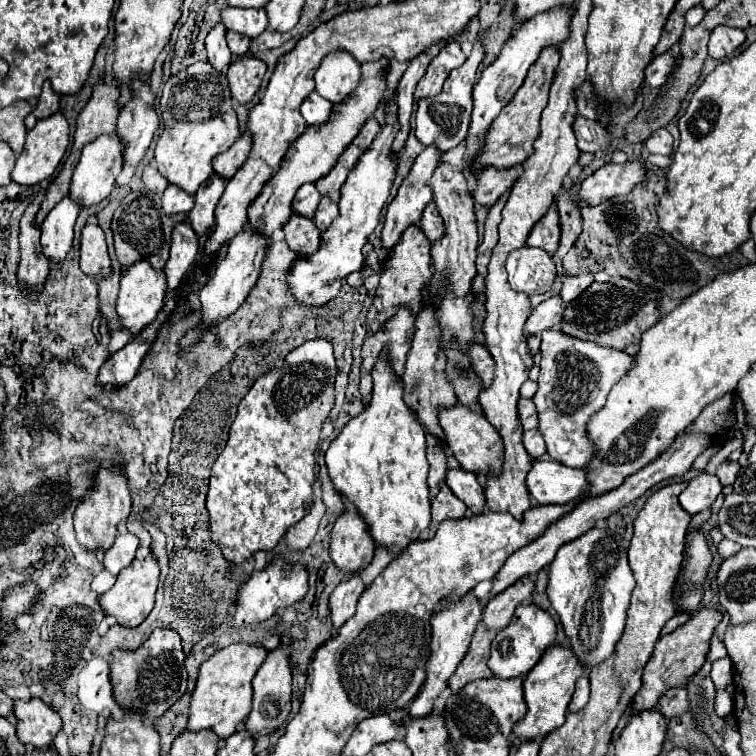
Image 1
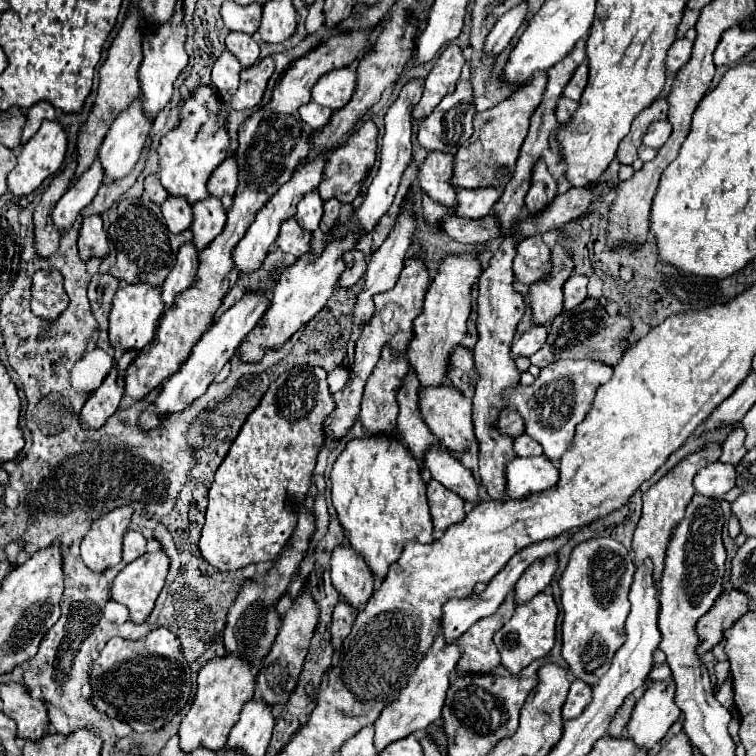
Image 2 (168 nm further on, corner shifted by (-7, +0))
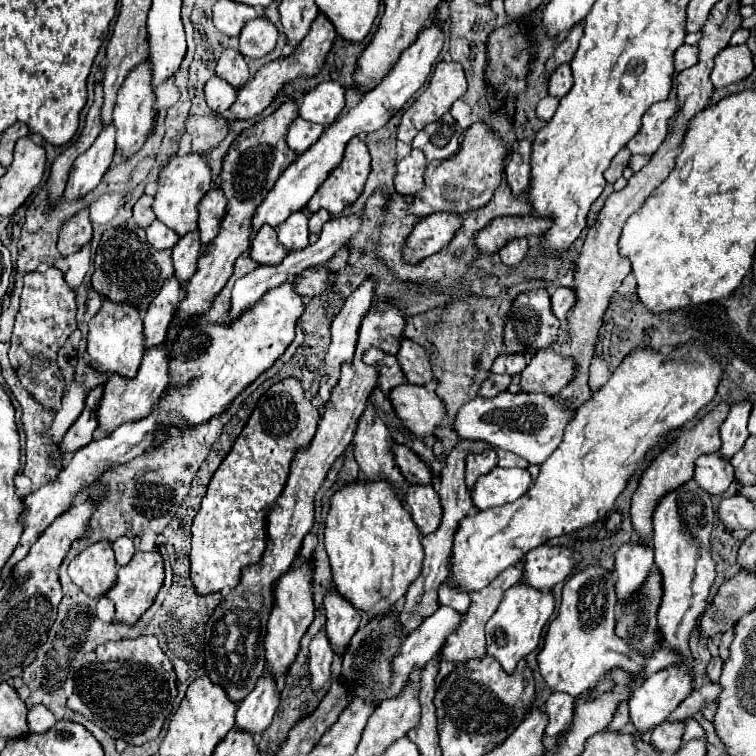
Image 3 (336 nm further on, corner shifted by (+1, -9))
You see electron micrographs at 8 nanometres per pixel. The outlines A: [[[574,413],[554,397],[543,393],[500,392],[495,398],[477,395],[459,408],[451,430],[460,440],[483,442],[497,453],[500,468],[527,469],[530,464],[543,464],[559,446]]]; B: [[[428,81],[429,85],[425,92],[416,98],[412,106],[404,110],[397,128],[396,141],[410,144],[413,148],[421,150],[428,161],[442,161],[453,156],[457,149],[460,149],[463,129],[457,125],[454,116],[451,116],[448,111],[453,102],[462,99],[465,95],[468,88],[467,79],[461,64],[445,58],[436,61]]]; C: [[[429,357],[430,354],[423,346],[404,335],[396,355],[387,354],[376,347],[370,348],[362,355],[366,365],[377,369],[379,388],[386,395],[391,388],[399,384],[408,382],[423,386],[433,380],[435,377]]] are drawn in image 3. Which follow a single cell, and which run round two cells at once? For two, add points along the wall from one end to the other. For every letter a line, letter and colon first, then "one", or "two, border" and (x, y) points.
A: two, border (495, 449), (512, 451), (516, 455), (520, 455), (529, 465)
B: two, border (447, 112), (435, 121), (430, 122), (410, 144)
C: two, border (396, 355), (396, 361), (407, 381)

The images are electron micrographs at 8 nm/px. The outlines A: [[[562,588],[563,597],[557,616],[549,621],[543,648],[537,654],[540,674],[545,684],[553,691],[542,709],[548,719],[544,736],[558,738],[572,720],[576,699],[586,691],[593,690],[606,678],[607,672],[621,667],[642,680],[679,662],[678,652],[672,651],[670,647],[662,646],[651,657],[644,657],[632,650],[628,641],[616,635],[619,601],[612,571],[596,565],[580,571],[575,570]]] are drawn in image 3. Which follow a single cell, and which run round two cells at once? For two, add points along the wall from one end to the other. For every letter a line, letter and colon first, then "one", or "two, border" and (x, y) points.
A: two, border (553, 692), (562, 691), (576, 698)

